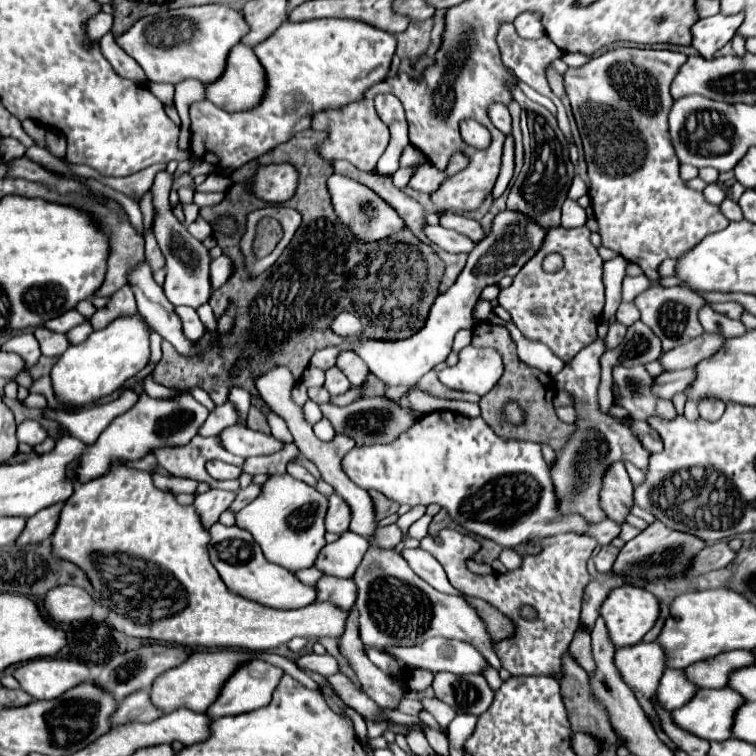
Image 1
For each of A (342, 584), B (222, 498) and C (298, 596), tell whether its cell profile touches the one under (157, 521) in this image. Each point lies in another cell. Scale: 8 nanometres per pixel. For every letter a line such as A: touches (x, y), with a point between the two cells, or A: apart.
A: touches (335, 602)
B: touches (199, 519)
C: touches (243, 594)

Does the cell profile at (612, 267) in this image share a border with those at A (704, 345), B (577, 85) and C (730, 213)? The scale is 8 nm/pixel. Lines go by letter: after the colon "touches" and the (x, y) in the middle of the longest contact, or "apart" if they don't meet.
A: apart
B: touches (623, 257)
C: apart

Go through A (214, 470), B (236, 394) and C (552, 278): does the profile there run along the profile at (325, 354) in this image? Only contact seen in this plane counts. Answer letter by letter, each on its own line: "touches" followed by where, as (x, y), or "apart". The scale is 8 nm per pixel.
A: apart
B: apart
C: touches (534, 254)

